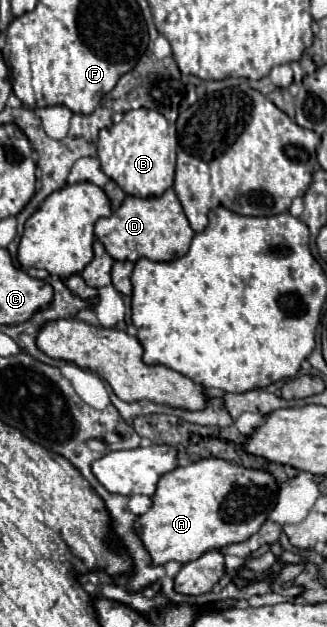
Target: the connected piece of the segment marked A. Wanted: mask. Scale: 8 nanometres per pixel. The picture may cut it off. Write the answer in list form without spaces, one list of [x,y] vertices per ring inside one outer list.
[[[200,459],[188,467],[176,467],[174,471],[162,475],[158,481],[158,489],[152,497],[152,507],[148,513],[140,515],[136,521],[136,531],[148,549],[154,565],[164,565],[168,561],[188,563],[198,559],[202,553],[210,549],[220,549],[230,543],[240,543],[258,533],[262,523],[268,519],[274,503],[278,501],[278,483],[270,471],[262,469],[246,469],[234,465],[224,459]]]

